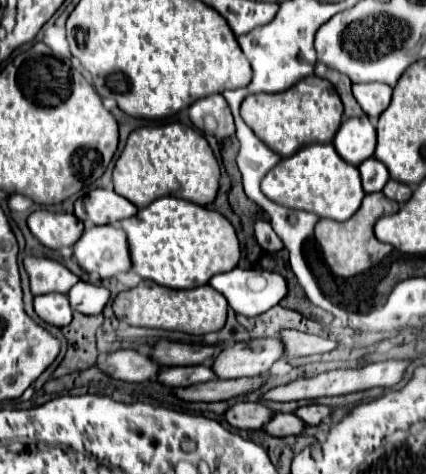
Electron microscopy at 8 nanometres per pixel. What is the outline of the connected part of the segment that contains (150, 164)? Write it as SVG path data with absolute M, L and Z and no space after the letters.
M167 123L135 129L113 169L115 193L143 209L157 197L179 197L209 205L219 189L219 165L205 137L189 125Z

